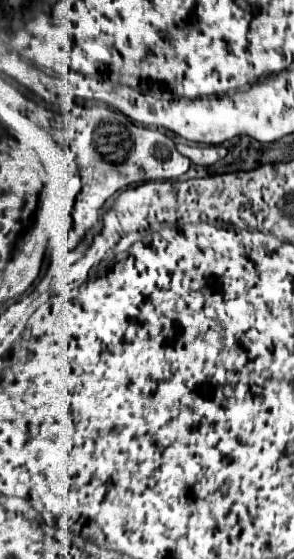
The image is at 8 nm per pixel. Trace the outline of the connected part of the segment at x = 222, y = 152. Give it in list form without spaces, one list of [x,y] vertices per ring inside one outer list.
[[[177,144],[177,150],[183,156],[187,156],[193,164],[199,164],[199,166],[211,166],[211,164],[215,164],[221,158],[227,156],[227,148],[225,146],[205,146],[205,148],[199,148],[199,146]]]

